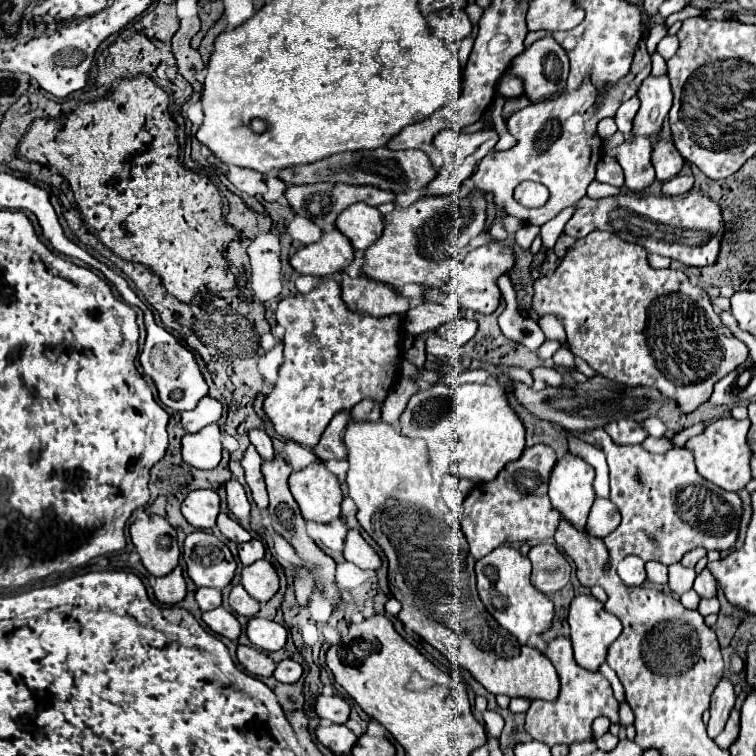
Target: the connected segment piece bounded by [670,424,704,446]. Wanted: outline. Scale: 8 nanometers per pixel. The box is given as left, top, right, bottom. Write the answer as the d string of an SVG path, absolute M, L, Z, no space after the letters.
M694 424L694 426L690 426L690 428L682 430L682 432L678 432L678 434L676 434L676 436L672 436L670 440L672 440L672 444L674 444L674 446L684 446L688 438L692 438L692 436L700 434L702 430L704 430L704 424Z

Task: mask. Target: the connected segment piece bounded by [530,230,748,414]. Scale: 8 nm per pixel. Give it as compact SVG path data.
M590 232L588 236L576 240L576 244L566 250L564 258L560 258L560 262L556 264L556 268L536 280L532 280L532 288L534 288L534 296L532 296L532 306L530 310L542 318L544 314L554 314L556 318L562 320L564 324L564 330L566 330L566 342L570 344L570 352L578 358L582 358L584 362L588 362L588 366L608 378L608 380L614 380L618 384L626 384L626 386L644 386L644 388L656 388L660 390L660 394L668 400L674 400L678 402L678 410L682 414L690 414L694 412L698 406L702 406L710 394L712 394L712 386L722 380L726 374L730 374L732 370L736 370L740 364L744 364L748 360L748 346L744 342L740 342L738 338L732 336L732 332L720 322L718 314L712 310L712 302L708 298L708 294L700 288L700 286L694 286L688 276L682 272L682 270L654 270L650 264L648 264L648 254L644 248L636 246L636 244L628 244L624 242L622 238L618 238L616 234L612 232Z

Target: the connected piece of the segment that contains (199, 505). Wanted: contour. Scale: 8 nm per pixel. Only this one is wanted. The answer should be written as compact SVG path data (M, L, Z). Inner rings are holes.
M192 490L182 502L182 516L194 528L210 530L216 526L216 516L220 510L220 498L214 490Z

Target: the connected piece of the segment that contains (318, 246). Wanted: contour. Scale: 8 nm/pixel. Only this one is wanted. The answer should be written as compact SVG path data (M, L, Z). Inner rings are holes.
M336 228L322 232L318 242L312 242L300 248L290 256L290 266L298 274L310 276L330 276L334 272L342 272L354 260L354 248L350 240L340 234Z

